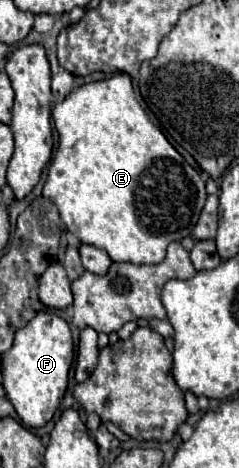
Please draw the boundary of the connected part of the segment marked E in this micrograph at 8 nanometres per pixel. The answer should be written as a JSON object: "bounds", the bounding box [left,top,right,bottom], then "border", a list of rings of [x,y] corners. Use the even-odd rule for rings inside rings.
{"bounds":[43,73,207,265],"border":[[[117,73],[109,79],[85,83],[81,87],[77,87],[61,103],[55,105],[55,109],[52,111],[52,120],[54,126],[57,127],[57,133],[59,133],[59,147],[57,147],[57,152],[51,160],[51,164],[49,164],[49,175],[47,175],[47,181],[45,181],[45,187],[43,187],[43,197],[51,199],[59,207],[59,215],[61,215],[67,231],[73,233],[81,243],[89,243],[89,245],[95,245],[99,249],[105,249],[107,255],[113,261],[155,265],[155,263],[161,263],[165,259],[165,249],[171,241],[181,241],[183,237],[191,235],[191,231],[193,231],[193,227],[195,227],[195,223],[197,223],[197,219],[203,211],[203,205],[205,205],[205,197],[207,197],[205,183],[203,183],[201,175],[191,165],[185,163],[185,159],[173,149],[173,145],[167,141],[165,135],[147,117],[147,113],[141,109],[137,97],[133,93],[131,77],[127,73]]]}

